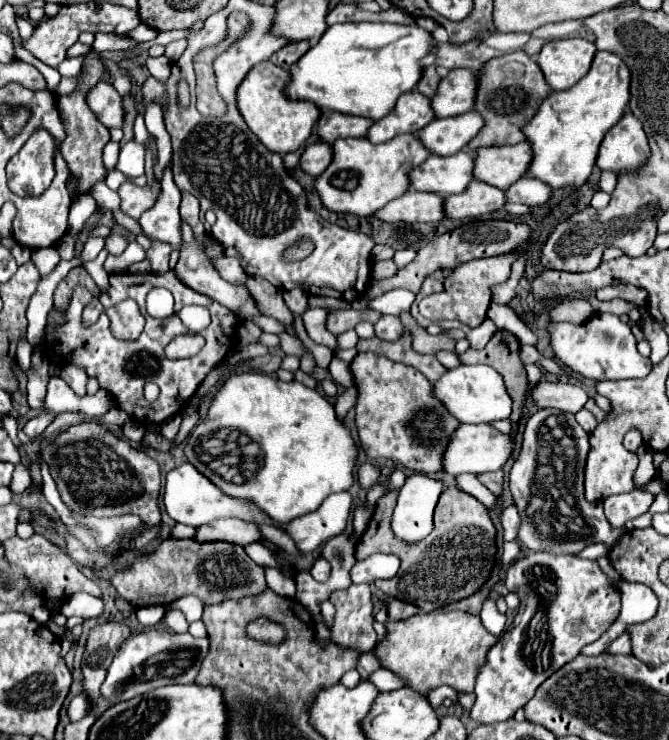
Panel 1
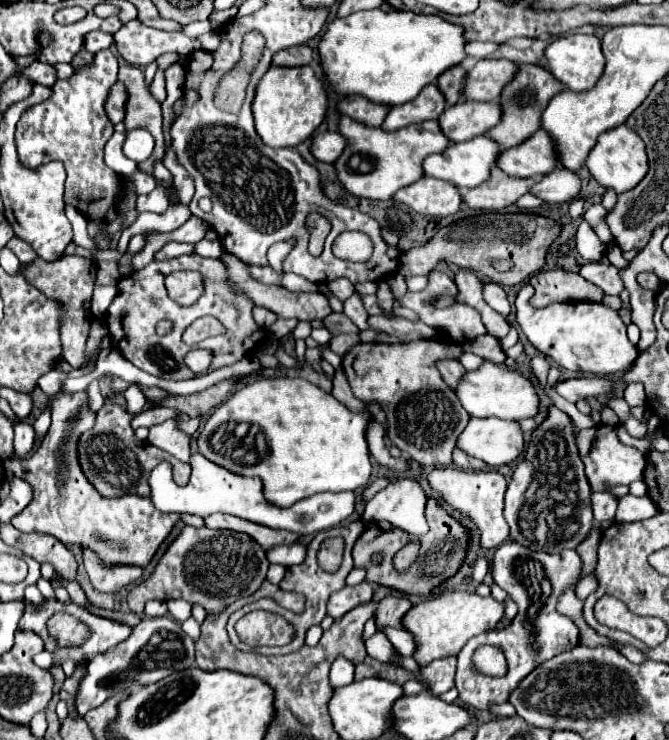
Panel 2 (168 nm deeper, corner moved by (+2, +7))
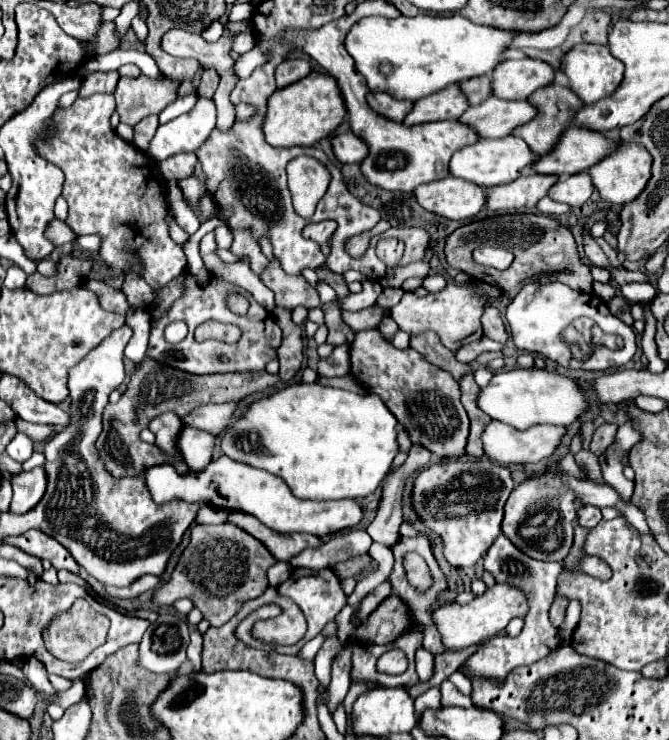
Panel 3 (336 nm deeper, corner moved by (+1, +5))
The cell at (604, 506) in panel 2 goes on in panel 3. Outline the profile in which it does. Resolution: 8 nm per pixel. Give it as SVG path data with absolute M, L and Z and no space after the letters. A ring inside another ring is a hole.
M587 504L587 506L583 506L583 508L577 512L577 522L579 522L581 526L585 526L585 528L597 526L599 520L601 520L601 510L599 510L597 506Z

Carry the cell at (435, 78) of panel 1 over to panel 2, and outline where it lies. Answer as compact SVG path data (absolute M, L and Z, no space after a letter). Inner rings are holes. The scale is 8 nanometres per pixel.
M458 64L456 68L450 68L446 74L438 78L438 88L446 96L448 106L454 106L456 102L462 100L462 84L464 84L466 72L468 72L466 64Z

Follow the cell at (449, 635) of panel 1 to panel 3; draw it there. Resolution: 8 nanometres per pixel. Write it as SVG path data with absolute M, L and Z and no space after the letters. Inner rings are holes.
M495 584L493 588L487 588L481 596L471 600L469 604L459 604L453 600L453 602L439 606L433 612L433 618L435 618L433 622L441 634L443 646L447 650L461 650L461 648L469 648L479 642L485 642L491 636L497 636L499 632L505 630L511 618L525 616L525 614L527 614L527 600L523 598L523 594L519 594L511 586Z

